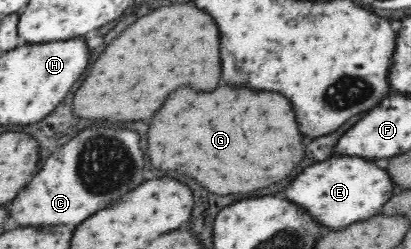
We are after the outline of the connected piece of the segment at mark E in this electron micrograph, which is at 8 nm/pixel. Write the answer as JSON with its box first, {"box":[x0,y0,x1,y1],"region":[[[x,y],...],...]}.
{"box":[285,156,394,230],"region":[[[339,156],[305,168],[305,172],[299,174],[289,188],[285,188],[285,196],[305,208],[321,226],[341,230],[353,222],[382,214],[381,208],[393,191],[394,182],[391,182],[387,170],[379,168],[375,162],[359,156]]]}

